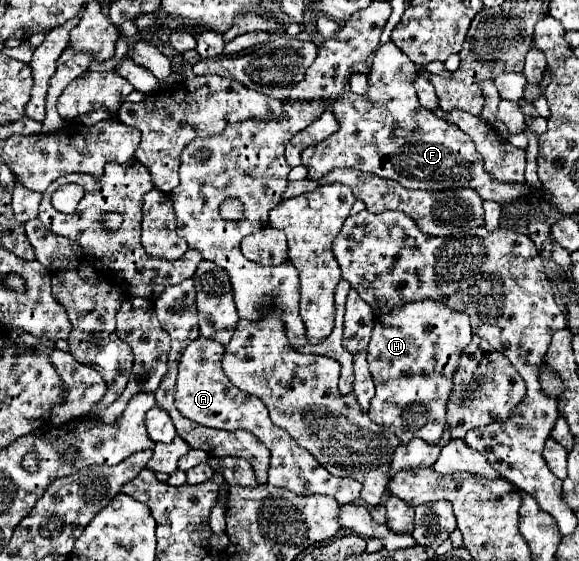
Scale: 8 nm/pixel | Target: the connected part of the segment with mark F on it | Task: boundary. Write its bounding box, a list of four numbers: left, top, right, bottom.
[301,42,531,204]

